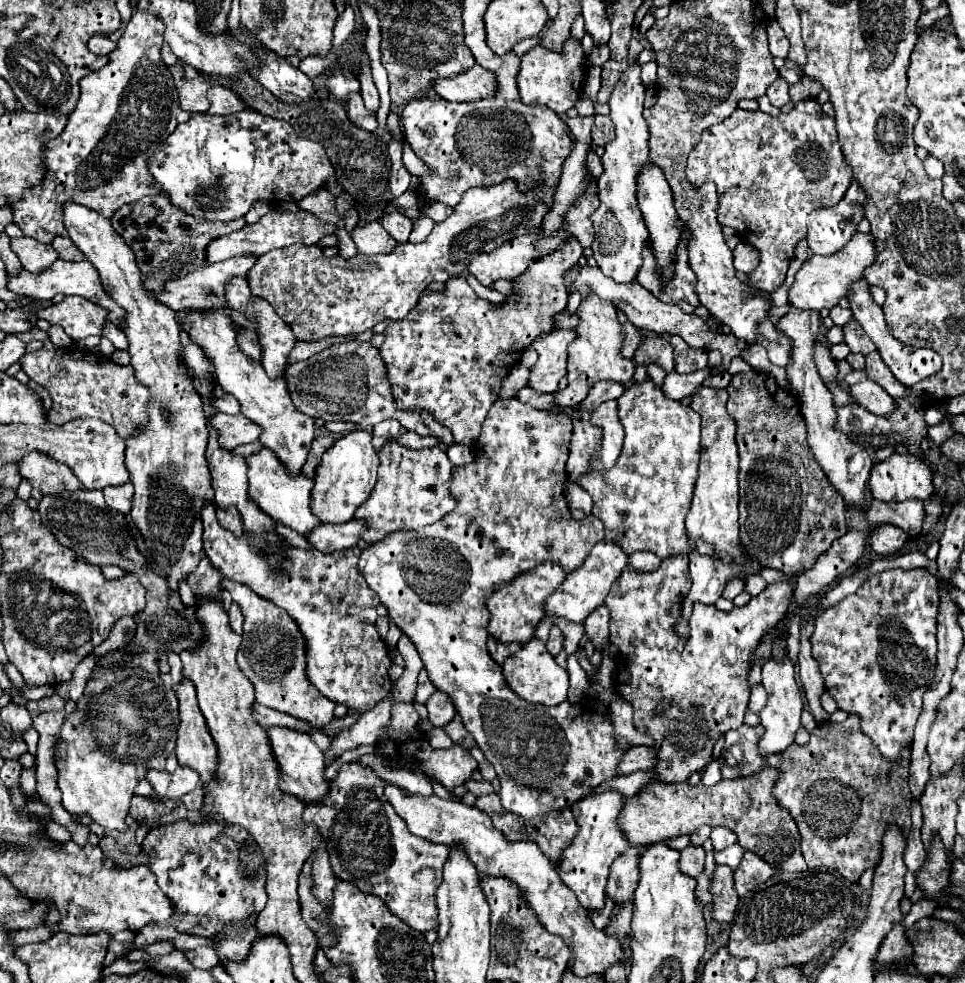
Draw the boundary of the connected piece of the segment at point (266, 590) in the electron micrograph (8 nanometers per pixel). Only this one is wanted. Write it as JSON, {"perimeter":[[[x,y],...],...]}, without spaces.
{"perimeter":[[[214,504],[204,506],[202,524],[204,524],[204,554],[210,558],[212,566],[226,578],[252,588],[258,596],[272,600],[278,608],[284,608],[290,614],[290,618],[298,624],[306,642],[306,676],[310,684],[320,690],[322,696],[326,696],[334,704],[346,704],[348,714],[362,714],[372,710],[380,700],[384,700],[390,694],[392,682],[388,678],[388,668],[392,660],[388,656],[386,644],[382,642],[382,638],[374,628],[378,616],[376,614],[378,596],[366,586],[366,580],[358,574],[356,566],[360,550],[356,546],[334,554],[318,554],[318,550],[314,548],[310,550],[294,548],[276,534],[268,534],[262,550],[252,550],[248,544],[248,536],[234,536],[230,530],[218,524]]]}

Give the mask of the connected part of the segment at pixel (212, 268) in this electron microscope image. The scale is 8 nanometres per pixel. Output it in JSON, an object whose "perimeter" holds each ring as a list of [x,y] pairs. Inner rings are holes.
{"perimeter":[[[238,256],[238,258],[230,258],[226,262],[218,262],[218,264],[210,264],[210,266],[200,266],[198,270],[186,274],[184,278],[172,278],[164,284],[162,292],[158,294],[158,302],[162,302],[164,306],[172,308],[174,312],[180,310],[200,310],[202,306],[210,306],[210,302],[218,302],[218,298],[222,298],[222,302],[226,302],[224,298],[224,286],[232,276],[244,276],[248,274],[250,266],[256,262],[256,258],[250,256]],[[206,290],[214,290],[214,298],[210,298],[210,294],[206,294]]]}

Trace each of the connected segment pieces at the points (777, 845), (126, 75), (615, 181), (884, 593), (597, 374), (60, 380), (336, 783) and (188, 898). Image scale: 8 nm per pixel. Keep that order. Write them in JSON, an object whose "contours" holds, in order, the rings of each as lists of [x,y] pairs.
{"contours":[[[[766,766],[762,772],[742,776],[736,780],[720,780],[716,786],[706,788],[702,784],[666,784],[648,782],[632,798],[624,798],[624,806],[618,814],[618,826],[622,828],[630,844],[648,846],[664,842],[666,838],[694,832],[698,826],[724,826],[738,836],[738,844],[744,850],[758,854],[782,872],[804,872],[808,870],[800,854],[800,832],[796,822],[786,814],[772,798],[774,770]]],[[[134,10],[122,38],[118,40],[118,48],[110,54],[110,64],[106,64],[102,70],[88,74],[80,82],[82,94],[74,112],[68,116],[66,128],[58,138],[46,142],[44,146],[42,182],[28,188],[20,196],[20,200],[10,202],[14,224],[24,232],[24,236],[36,238],[44,244],[50,244],[58,234],[66,236],[66,228],[62,226],[62,202],[66,200],[74,200],[78,204],[94,208],[106,218],[112,218],[120,206],[134,202],[142,196],[160,192],[160,186],[146,170],[148,150],[152,146],[158,146],[158,142],[162,142],[180,122],[192,118],[190,112],[182,112],[172,74],[160,58],[160,48],[164,44],[162,34],[164,26],[162,22],[158,22],[158,18],[154,18],[154,14]]],[[[634,64],[622,74],[616,82],[610,96],[610,118],[616,128],[616,138],[606,144],[602,154],[602,174],[598,176],[600,188],[600,206],[594,214],[590,214],[590,222],[594,226],[594,242],[592,256],[598,268],[610,276],[614,282],[626,284],[634,282],[636,274],[642,266],[642,248],[650,242],[648,230],[642,222],[642,214],[636,200],[636,178],[638,174],[652,164],[650,148],[648,148],[648,126],[642,116],[644,102],[644,86],[640,82],[640,64]]],[[[924,568],[918,570],[884,570],[870,576],[852,596],[846,596],[836,606],[816,618],[812,636],[812,656],[820,664],[824,686],[836,700],[840,710],[858,714],[862,732],[872,738],[882,756],[890,762],[900,758],[900,752],[910,746],[926,682],[934,678],[936,660],[936,616],[938,616],[938,580]]],[[[590,294],[582,298],[576,314],[580,322],[574,328],[576,340],[572,340],[568,346],[568,374],[566,374],[568,386],[554,394],[554,404],[560,408],[578,406],[586,398],[588,386],[600,380],[614,380],[620,384],[628,384],[636,368],[632,360],[626,360],[626,358],[620,360],[620,346],[622,346],[624,334],[622,334],[622,326],[618,324],[614,304],[602,302],[600,298],[596,298],[596,294]]],[[[36,326],[16,336],[24,344],[32,340],[42,342],[42,350],[26,352],[18,362],[30,380],[34,380],[36,384],[44,386],[50,392],[54,402],[54,406],[48,410],[48,420],[51,423],[62,424],[78,416],[98,418],[114,426],[114,430],[122,438],[128,438],[134,428],[146,424],[146,402],[150,394],[142,384],[136,382],[134,368],[130,364],[120,366],[112,362],[108,356],[102,356],[100,352],[86,352],[84,348],[78,346],[56,348],[50,342],[48,334],[38,330]]],[[[359,762],[344,764],[332,778],[326,797],[318,804],[308,804],[303,817],[312,814],[312,822],[318,826],[318,832],[326,842],[330,866],[338,880],[352,882],[362,892],[382,898],[382,902],[394,916],[398,916],[404,924],[408,924],[416,932],[424,934],[428,930],[438,928],[434,894],[442,882],[442,866],[448,860],[448,846],[434,846],[422,838],[414,838],[414,834],[406,830],[406,822],[394,812],[394,808],[386,800],[384,796],[386,784],[388,784],[386,780],[378,778],[372,770],[362,767]]],[[[212,818],[196,824],[182,820],[176,824],[154,826],[142,842],[142,852],[148,854],[148,868],[156,876],[160,890],[170,898],[174,916],[168,926],[148,922],[144,928],[140,928],[130,950],[164,940],[172,942],[176,932],[186,932],[204,938],[218,938],[216,954],[220,960],[246,960],[246,950],[250,950],[250,944],[248,940],[240,938],[236,926],[244,924],[250,914],[258,914],[264,908],[266,892],[262,880],[250,882],[242,874],[242,868],[238,866],[240,840],[246,840],[244,830],[240,830],[236,838],[226,838],[224,824],[218,824]]]]}

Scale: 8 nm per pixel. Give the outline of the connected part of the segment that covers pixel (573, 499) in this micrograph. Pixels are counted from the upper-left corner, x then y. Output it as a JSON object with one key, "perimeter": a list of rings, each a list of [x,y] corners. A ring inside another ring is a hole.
{"perimeter":[[[567,483],[567,489],[565,494],[565,499],[568,503],[569,508],[572,509],[581,509],[587,516],[592,513],[592,498],[588,495],[587,492],[584,492],[584,489],[578,486],[576,483]],[[584,499],[591,500],[590,503],[584,503]]]}

